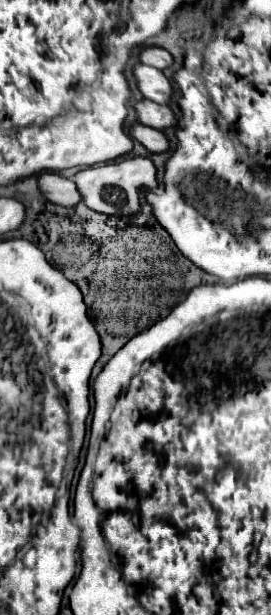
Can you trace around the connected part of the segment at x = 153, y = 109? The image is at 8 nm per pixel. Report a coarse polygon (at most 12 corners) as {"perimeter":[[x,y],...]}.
{"perimeter":[[148,99],[136,105],[144,125],[170,129],[178,119],[170,107]]}

